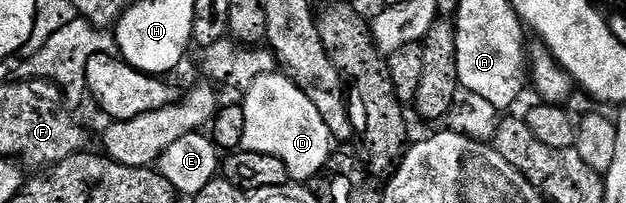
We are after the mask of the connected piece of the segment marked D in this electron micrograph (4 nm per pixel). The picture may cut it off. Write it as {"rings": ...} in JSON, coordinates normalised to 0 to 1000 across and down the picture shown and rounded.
{"rings":[[[450,350],[423,360],[403,409],[403,429],[390,443],[390,488],[385,483],[383,512],[390,547],[390,685],[387,690],[387,734],[395,754],[420,754],[422,764],[441,764],[455,803],[457,837],[465,877],[476,901],[489,901],[508,867],[508,847],[521,818],[521,793],[530,764],[530,680],[524,645],[524,606],[511,586],[511,547],[486,468],[479,429],[462,369]]]}

